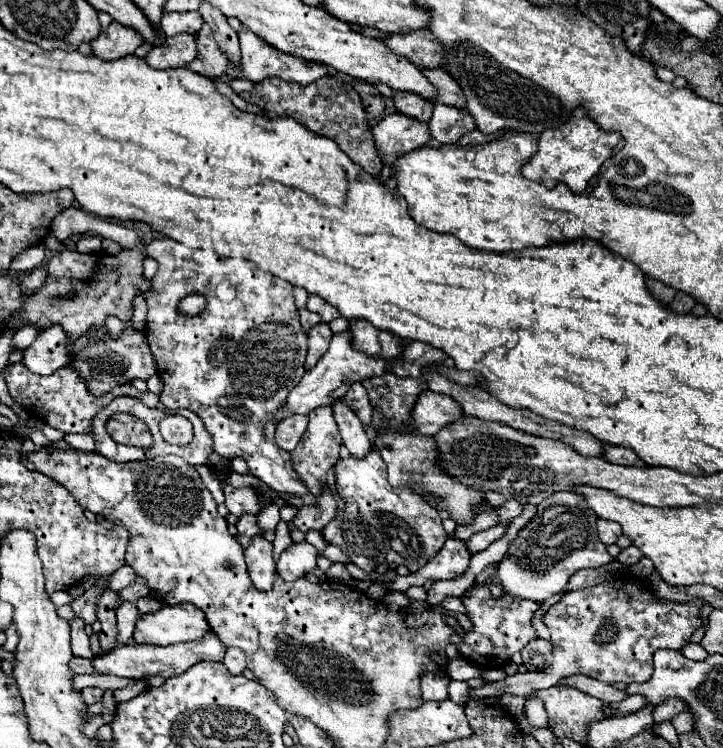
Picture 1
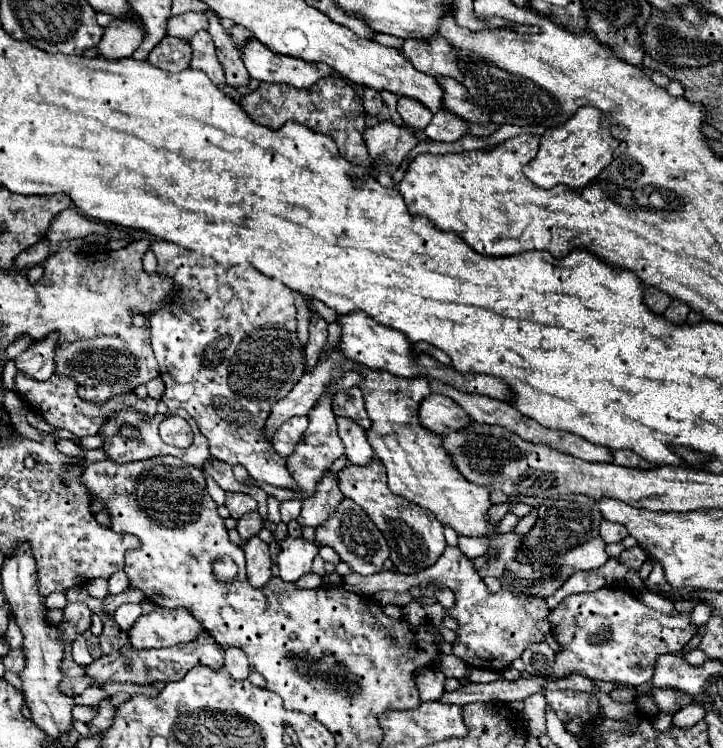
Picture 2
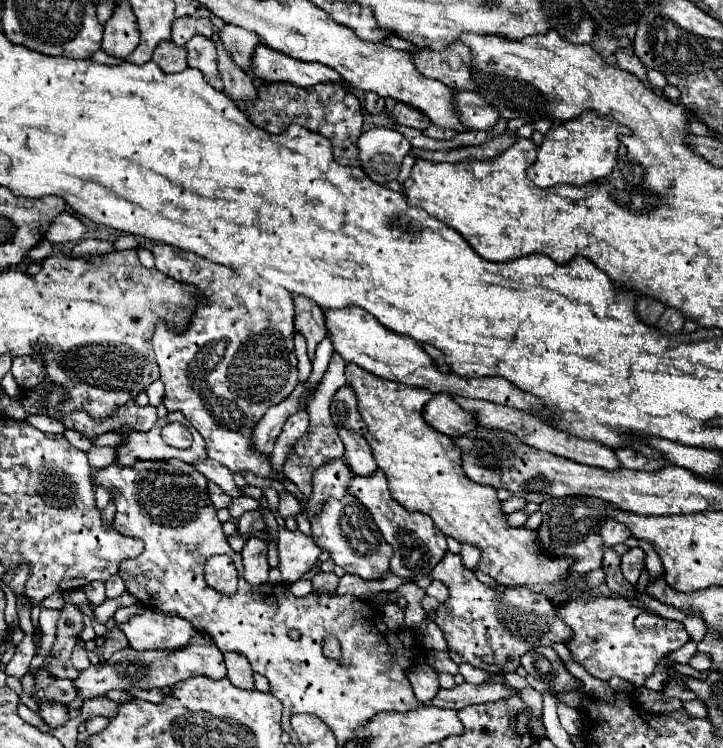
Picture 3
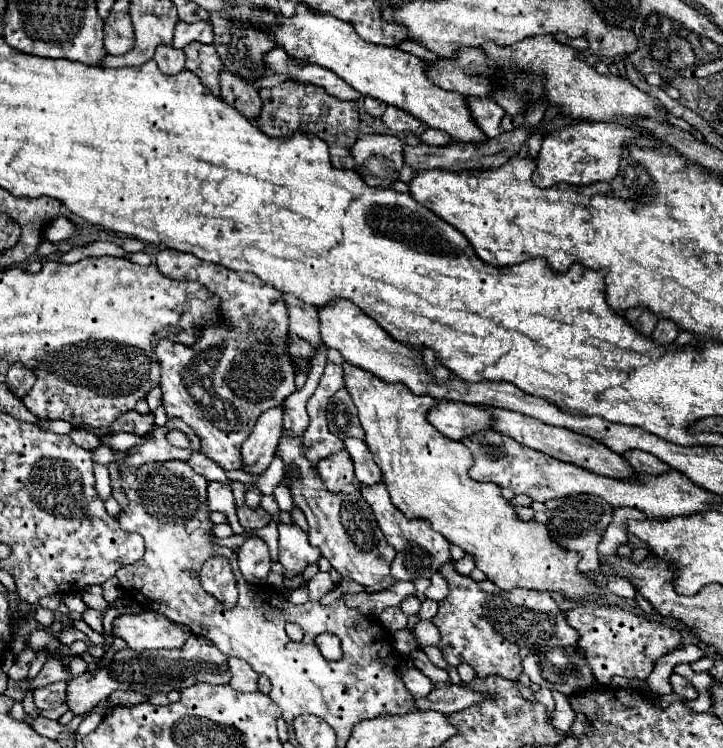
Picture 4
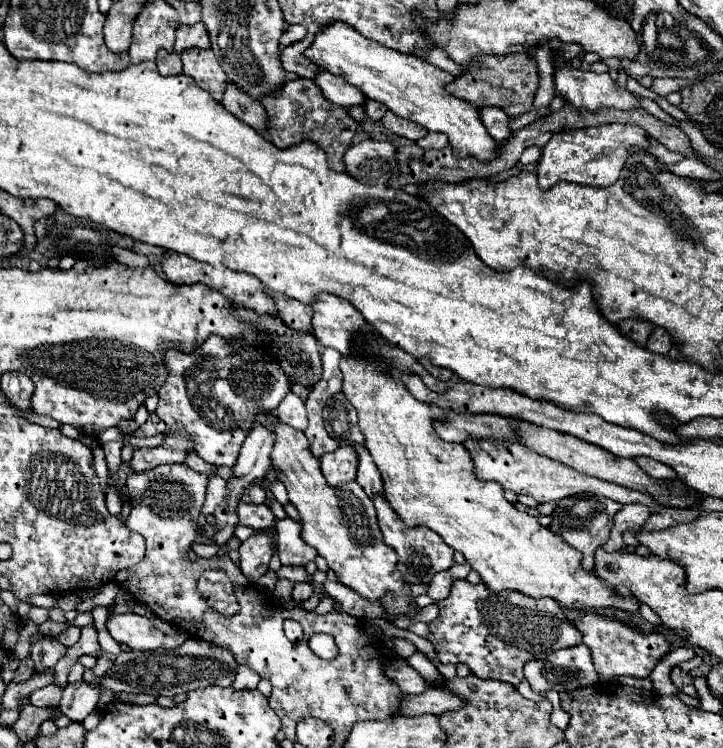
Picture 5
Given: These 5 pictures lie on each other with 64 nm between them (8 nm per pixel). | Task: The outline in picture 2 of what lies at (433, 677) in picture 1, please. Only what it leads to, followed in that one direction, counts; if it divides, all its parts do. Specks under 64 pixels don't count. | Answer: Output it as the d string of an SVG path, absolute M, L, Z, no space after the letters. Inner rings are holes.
M420 668L416 672L416 686L420 690L420 700L430 702L430 700L440 700L444 694L444 680L446 676L438 668Z

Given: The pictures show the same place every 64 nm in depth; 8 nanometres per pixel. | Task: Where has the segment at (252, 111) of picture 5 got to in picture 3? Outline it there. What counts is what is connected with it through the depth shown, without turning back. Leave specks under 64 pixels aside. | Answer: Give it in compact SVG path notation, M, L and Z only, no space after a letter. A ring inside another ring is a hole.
M218 32L212 34L212 42L216 44L218 50L218 70L224 82L224 92L230 94L232 98L236 98L238 102L250 100L256 96L256 88L252 84L252 78L246 70L242 70L240 66L236 66L236 62L232 60L230 52L226 52L224 44L218 38Z

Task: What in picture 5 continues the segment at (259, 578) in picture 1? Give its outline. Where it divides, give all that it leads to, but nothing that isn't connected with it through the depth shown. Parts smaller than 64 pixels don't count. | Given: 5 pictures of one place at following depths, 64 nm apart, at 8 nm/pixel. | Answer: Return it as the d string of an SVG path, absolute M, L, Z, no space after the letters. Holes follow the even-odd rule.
M256 532L238 548L240 570L250 582L258 582L266 572L272 558L272 540L266 532Z

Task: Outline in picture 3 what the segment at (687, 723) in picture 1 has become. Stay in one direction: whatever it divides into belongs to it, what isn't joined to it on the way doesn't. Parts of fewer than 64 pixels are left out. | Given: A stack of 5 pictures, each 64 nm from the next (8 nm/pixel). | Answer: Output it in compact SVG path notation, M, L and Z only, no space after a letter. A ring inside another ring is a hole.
M700 700L684 702L684 710L690 718L706 718L706 706Z

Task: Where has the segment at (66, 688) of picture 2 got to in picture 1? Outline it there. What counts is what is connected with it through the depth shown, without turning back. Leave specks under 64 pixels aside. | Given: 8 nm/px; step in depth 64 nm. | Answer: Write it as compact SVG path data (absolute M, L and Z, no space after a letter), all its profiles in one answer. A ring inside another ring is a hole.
M82 674L82 676L76 676L74 678L74 686L78 690L86 688L86 686L98 686L102 690L118 690L118 688L124 688L132 684L130 680L126 678L118 678L118 676L104 676L104 674Z

